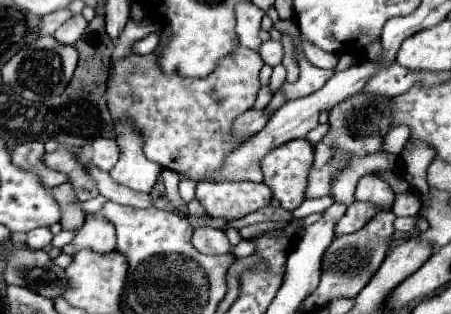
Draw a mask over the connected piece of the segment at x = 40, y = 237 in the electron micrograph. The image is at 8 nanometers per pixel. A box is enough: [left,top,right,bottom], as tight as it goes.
[27,228,53,250]

